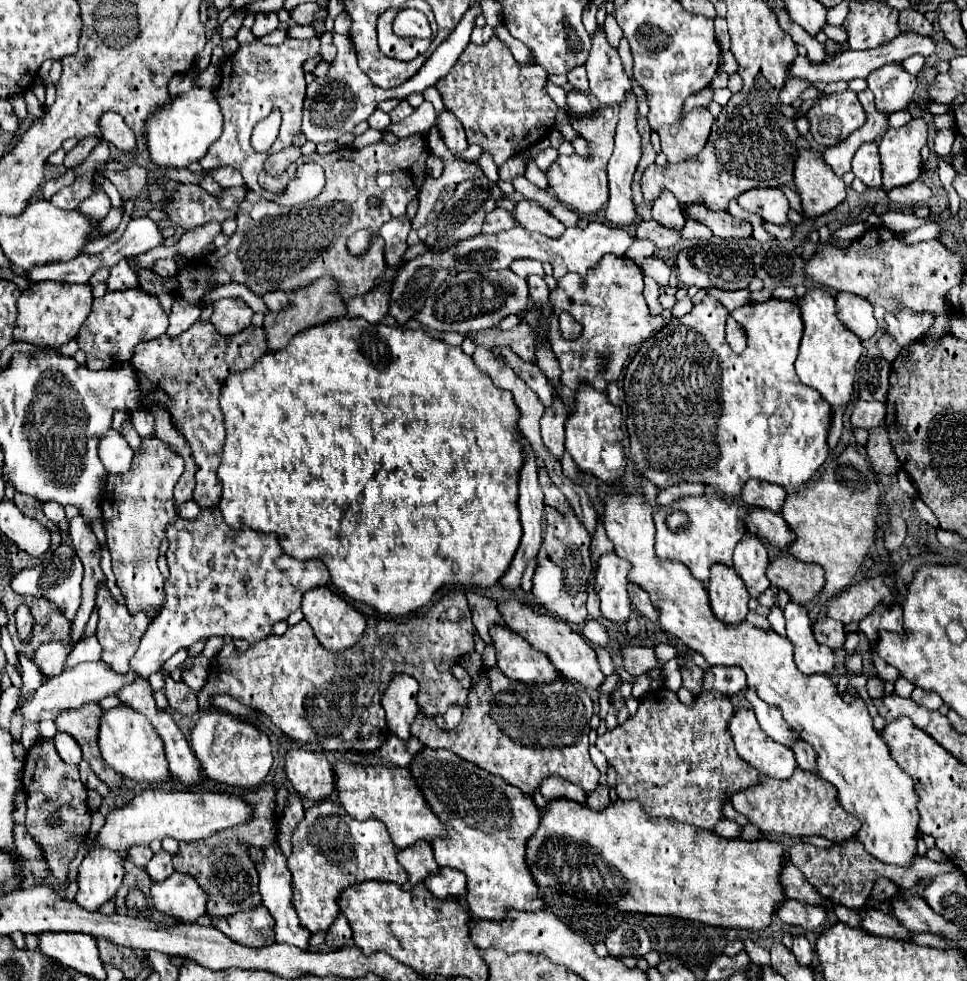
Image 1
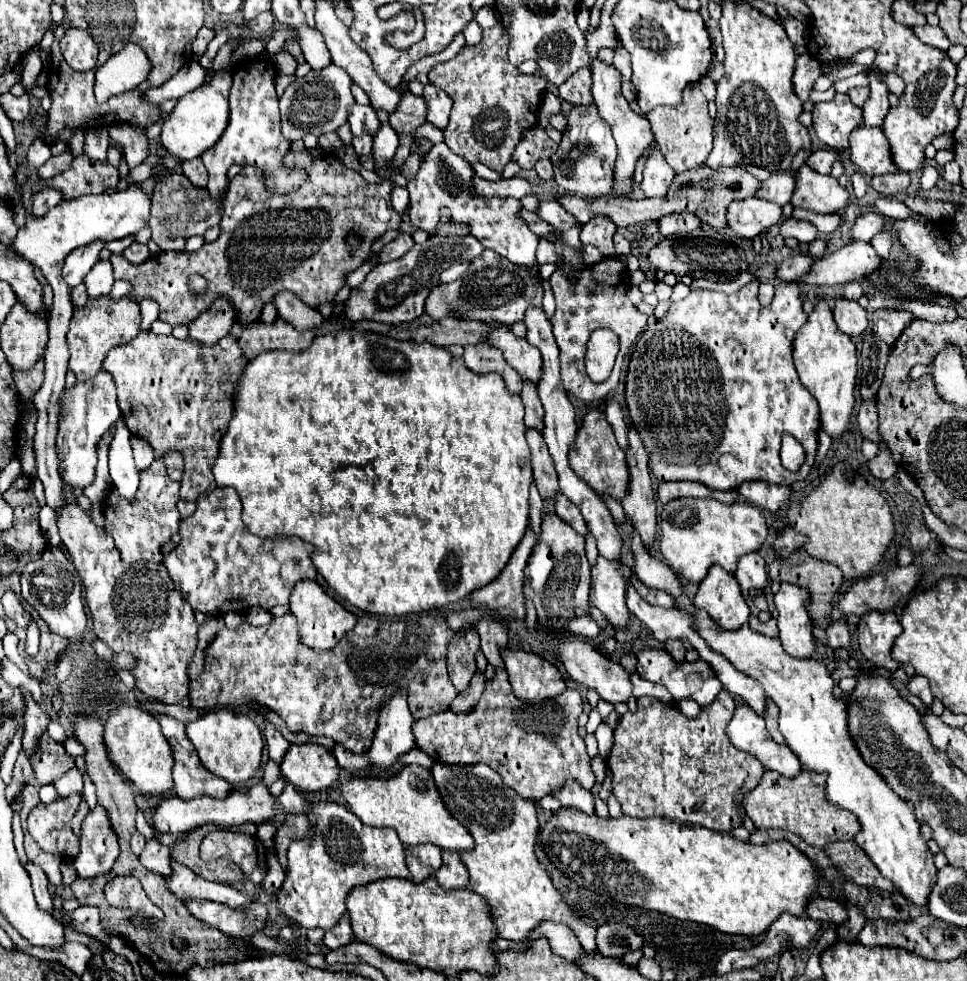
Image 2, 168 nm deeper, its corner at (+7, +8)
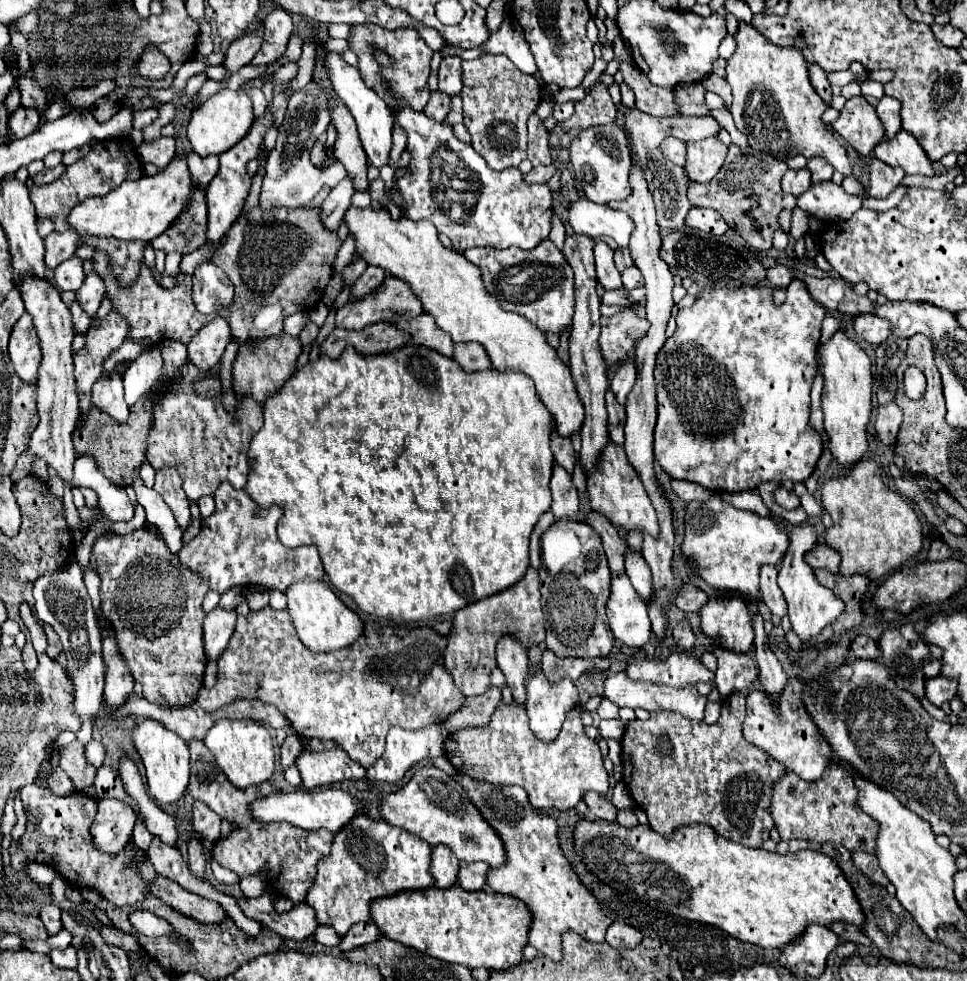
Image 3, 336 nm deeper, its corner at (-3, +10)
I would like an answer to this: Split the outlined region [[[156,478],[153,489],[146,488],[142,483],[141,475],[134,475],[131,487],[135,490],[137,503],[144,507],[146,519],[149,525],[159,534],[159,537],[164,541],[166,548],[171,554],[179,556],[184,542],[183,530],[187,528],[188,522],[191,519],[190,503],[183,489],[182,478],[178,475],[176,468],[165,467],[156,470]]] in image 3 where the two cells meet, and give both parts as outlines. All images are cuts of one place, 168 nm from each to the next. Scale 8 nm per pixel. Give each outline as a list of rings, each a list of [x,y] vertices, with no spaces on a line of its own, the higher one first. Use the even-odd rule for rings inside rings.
[[[165,467],[156,470],[154,491],[162,497],[166,505],[174,513],[174,519],[184,530],[191,519],[190,503],[183,489],[182,478],[176,468]]]
[[[140,474],[134,475],[130,486],[135,490],[138,505],[144,507],[148,524],[159,534],[169,552],[179,556],[184,546],[184,532],[170,507],[154,489],[146,488]]]

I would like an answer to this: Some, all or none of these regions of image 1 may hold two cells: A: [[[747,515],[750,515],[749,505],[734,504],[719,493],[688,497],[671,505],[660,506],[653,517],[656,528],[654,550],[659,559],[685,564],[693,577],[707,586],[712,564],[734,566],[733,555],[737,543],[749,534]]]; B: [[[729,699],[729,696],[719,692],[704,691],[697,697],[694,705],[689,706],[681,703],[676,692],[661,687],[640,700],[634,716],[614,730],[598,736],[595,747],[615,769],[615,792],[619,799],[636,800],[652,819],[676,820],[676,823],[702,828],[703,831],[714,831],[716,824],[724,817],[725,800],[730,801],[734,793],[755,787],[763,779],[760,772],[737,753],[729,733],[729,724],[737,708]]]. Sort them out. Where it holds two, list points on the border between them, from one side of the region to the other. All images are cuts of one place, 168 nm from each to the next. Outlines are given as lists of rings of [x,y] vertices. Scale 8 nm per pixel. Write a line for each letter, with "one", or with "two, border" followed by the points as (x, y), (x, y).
A: one
B: one

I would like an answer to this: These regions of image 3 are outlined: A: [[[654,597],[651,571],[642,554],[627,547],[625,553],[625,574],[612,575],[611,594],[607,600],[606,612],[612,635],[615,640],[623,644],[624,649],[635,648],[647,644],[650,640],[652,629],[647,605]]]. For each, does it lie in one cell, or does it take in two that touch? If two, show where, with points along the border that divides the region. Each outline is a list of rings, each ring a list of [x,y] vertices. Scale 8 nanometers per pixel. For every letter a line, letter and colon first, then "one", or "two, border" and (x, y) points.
A: two, border (625, 572), (633, 589), (647, 604)

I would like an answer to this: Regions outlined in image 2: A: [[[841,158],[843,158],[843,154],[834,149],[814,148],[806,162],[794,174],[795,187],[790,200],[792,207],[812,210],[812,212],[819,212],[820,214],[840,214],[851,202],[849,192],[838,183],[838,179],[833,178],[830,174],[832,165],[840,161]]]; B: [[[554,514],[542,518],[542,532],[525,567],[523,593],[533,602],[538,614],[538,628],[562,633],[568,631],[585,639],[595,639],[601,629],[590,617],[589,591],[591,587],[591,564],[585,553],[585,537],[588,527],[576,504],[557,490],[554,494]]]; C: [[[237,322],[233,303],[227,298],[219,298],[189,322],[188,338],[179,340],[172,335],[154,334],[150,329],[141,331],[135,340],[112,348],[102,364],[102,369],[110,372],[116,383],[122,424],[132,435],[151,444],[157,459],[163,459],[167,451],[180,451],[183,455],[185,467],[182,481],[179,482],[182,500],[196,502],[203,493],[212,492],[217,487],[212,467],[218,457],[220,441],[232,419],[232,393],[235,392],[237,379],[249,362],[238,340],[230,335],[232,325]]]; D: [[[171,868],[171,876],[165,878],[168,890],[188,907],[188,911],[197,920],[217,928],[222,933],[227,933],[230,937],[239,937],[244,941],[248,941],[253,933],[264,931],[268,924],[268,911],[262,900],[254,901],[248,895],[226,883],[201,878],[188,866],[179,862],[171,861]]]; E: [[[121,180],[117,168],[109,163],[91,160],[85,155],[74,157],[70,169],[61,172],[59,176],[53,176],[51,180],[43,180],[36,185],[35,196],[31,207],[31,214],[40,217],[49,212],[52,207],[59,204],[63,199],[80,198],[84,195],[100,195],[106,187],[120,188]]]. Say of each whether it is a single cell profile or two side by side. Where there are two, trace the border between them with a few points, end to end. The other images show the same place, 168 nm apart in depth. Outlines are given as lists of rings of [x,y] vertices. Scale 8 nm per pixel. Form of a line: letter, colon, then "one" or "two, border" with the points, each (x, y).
A: two, border (804, 163), (815, 171), (829, 174)
B: two, border (554, 513), (569, 523), (584, 537)
C: two, border (229, 334), (224, 335), (209, 345), (201, 343), (188, 335)
D: two, border (252, 900), (242, 907), (235, 908), (203, 898), (186, 899), (182, 902)
E: two, border (36, 191), (47, 184), (56, 187), (62, 193), (63, 198)

